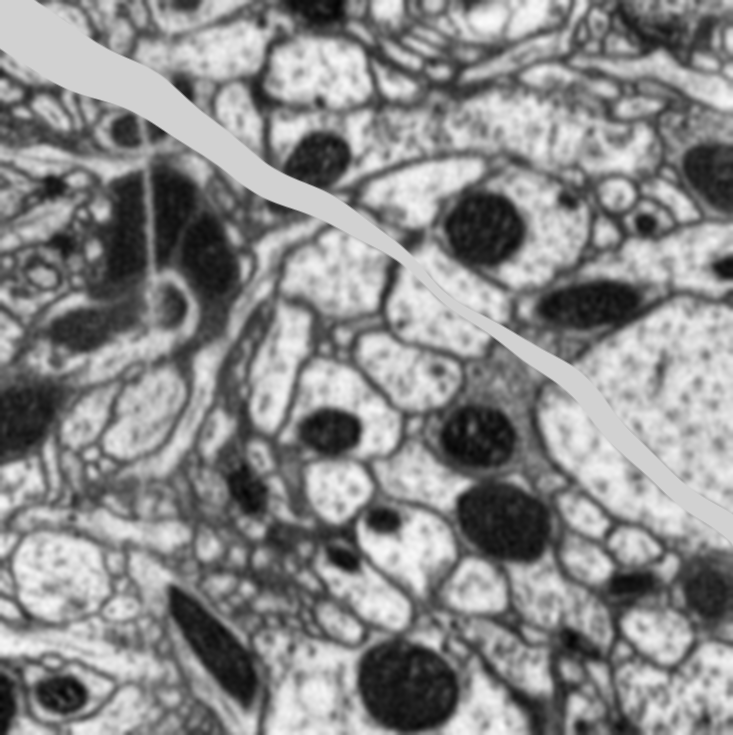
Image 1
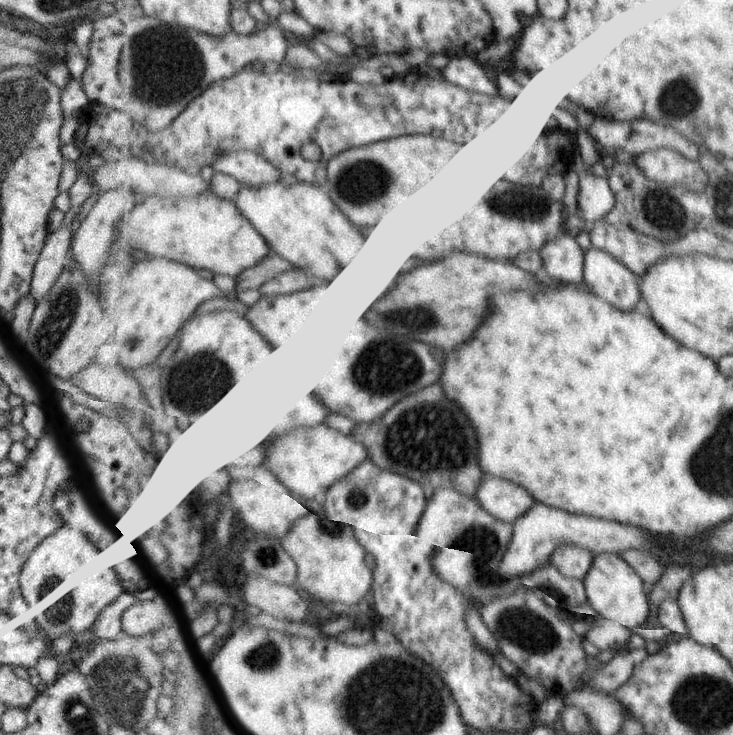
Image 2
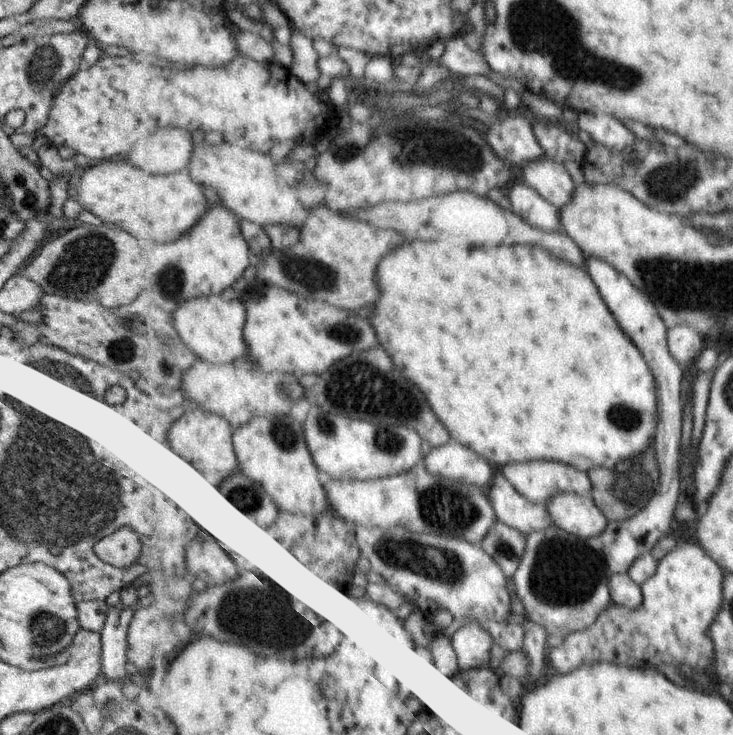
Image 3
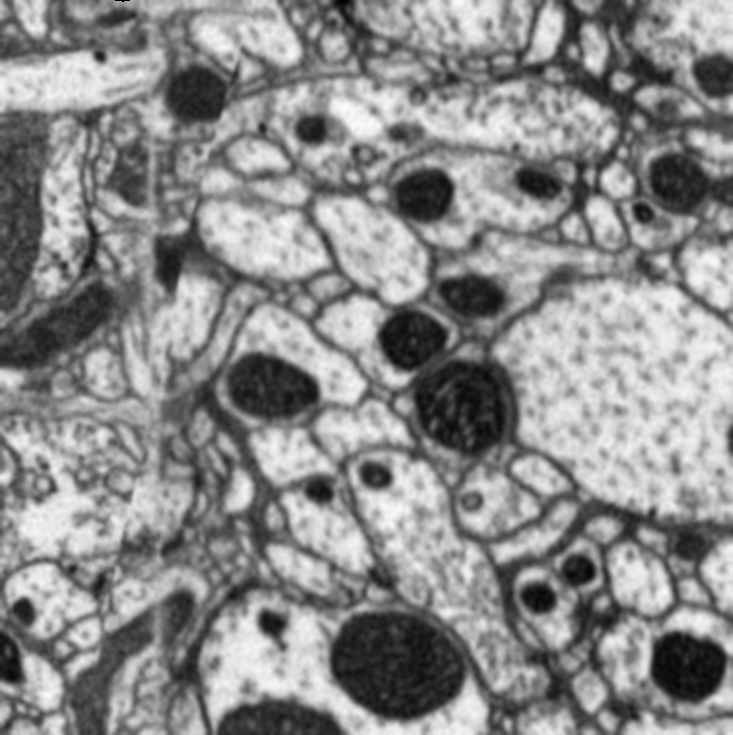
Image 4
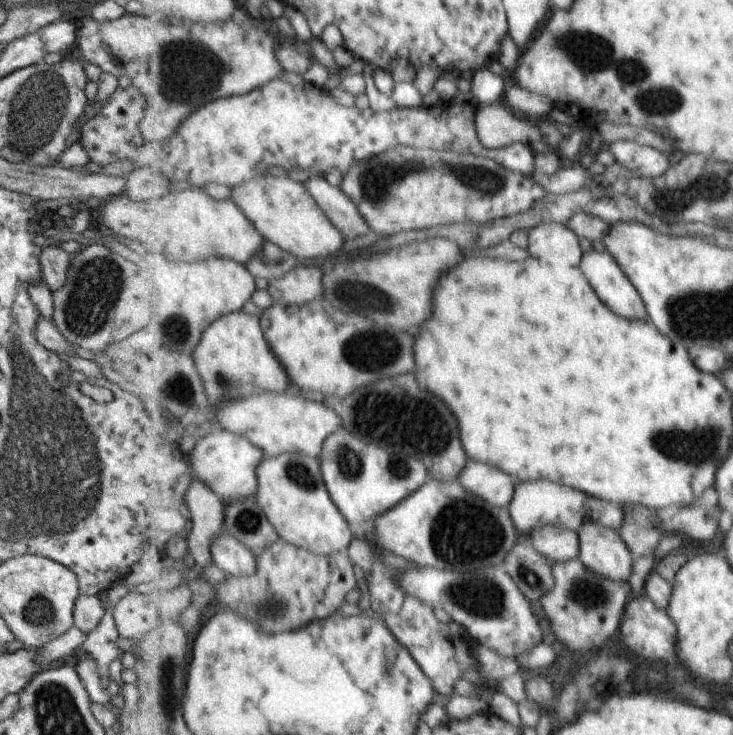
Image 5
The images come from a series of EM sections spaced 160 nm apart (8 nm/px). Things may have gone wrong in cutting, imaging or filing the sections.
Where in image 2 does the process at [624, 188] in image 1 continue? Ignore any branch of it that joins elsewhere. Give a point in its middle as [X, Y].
[607, 277]

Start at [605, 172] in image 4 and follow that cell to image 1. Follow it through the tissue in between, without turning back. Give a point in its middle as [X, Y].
[687, 212]

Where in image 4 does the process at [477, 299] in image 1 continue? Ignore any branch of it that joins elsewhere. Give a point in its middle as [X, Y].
[374, 245]

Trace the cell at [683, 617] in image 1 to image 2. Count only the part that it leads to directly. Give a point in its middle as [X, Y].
[617, 592]

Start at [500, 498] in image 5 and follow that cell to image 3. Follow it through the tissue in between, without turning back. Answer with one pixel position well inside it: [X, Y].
[454, 461]

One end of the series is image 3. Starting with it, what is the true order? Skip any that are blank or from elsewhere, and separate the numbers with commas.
3, 5, 2, 4, 1

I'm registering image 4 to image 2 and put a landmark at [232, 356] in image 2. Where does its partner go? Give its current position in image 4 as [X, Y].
[272, 355]

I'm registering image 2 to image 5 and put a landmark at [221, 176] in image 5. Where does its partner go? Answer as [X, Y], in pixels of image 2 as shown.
[191, 167]

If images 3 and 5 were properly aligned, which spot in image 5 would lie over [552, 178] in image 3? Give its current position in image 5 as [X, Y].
[554, 200]

